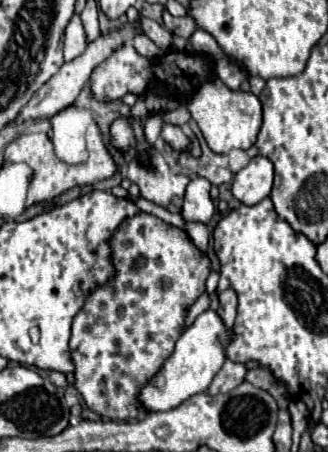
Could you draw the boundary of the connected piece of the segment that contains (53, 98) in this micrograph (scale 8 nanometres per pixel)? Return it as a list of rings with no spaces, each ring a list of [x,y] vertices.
[[[136,23],[136,25],[128,25],[128,27],[126,27],[126,29],[122,29],[122,31],[110,33],[110,35],[106,35],[106,37],[96,39],[96,43],[90,43],[90,45],[86,47],[86,51],[84,51],[80,57],[76,57],[76,59],[74,59],[74,61],[70,61],[70,63],[64,63],[64,65],[60,67],[60,71],[58,71],[58,73],[56,73],[48,83],[44,83],[44,87],[40,87],[40,91],[36,91],[36,95],[28,101],[28,105],[24,107],[24,111],[20,111],[20,115],[18,115],[16,123],[26,121],[26,119],[52,117],[52,115],[60,113],[62,109],[70,107],[70,105],[74,103],[74,99],[78,97],[78,93],[82,91],[82,87],[84,87],[86,79],[90,77],[92,69],[94,69],[94,67],[98,67],[106,57],[110,57],[110,55],[112,55],[112,51],[114,51],[114,49],[118,49],[124,41],[130,41],[138,31],[140,31],[140,23]]]

